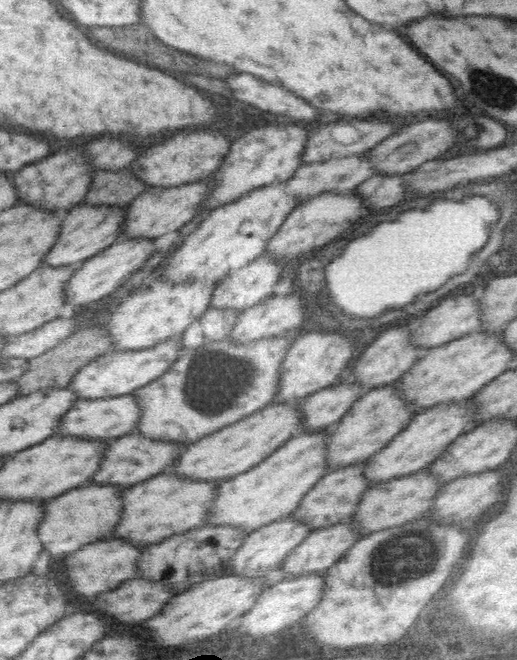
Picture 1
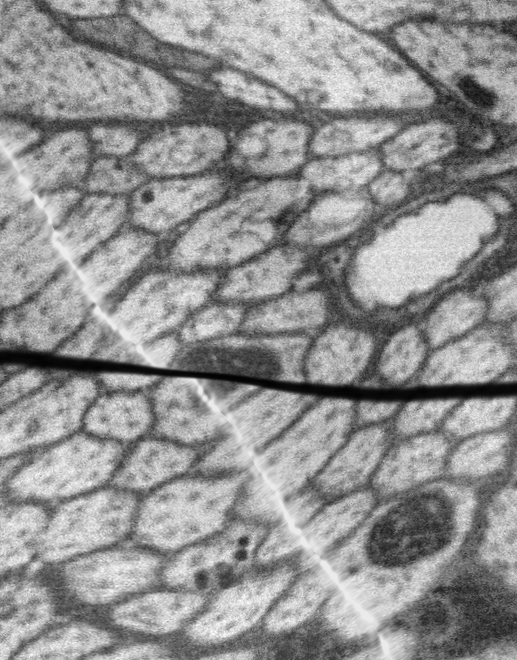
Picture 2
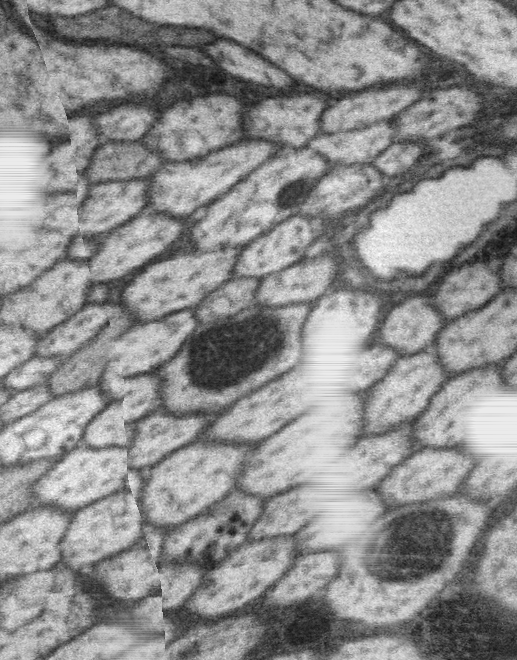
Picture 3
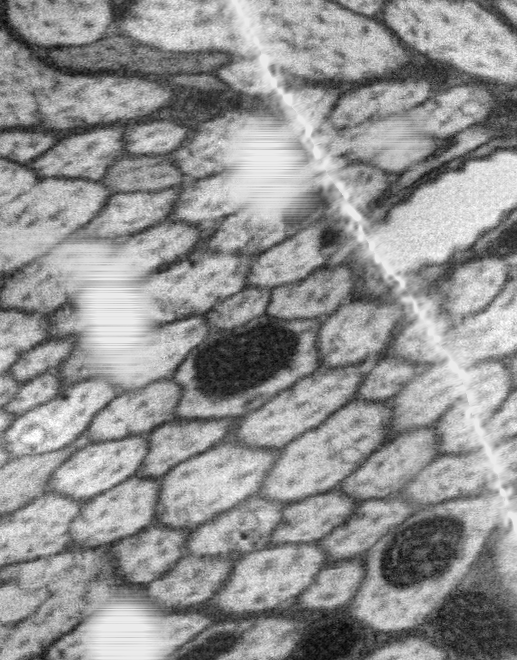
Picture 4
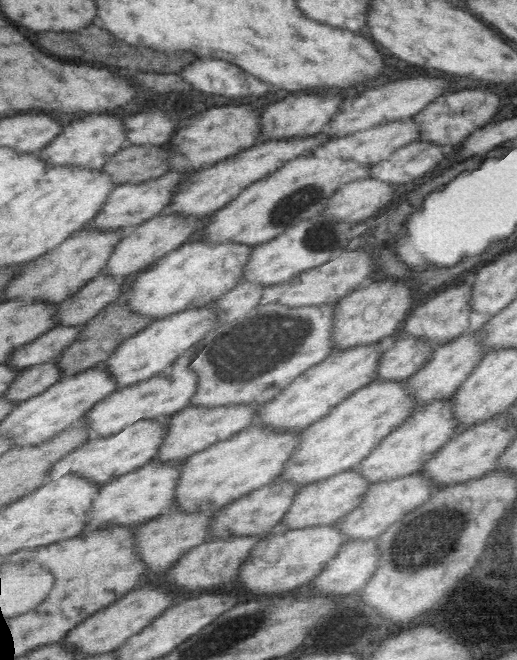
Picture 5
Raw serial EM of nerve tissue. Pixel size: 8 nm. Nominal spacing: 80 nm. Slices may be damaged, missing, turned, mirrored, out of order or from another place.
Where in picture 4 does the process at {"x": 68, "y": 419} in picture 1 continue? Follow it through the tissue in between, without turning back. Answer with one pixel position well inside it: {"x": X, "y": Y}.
{"x": 132, "y": 415}

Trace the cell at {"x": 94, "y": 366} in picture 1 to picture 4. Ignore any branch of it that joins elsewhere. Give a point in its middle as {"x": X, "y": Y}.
{"x": 156, "y": 355}

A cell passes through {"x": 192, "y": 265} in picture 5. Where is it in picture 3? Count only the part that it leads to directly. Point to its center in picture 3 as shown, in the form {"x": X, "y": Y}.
{"x": 166, "y": 288}

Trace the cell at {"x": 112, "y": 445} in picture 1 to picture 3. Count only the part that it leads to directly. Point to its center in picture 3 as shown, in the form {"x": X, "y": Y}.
{"x": 155, "y": 437}

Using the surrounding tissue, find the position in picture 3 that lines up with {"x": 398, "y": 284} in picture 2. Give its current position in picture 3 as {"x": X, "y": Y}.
{"x": 395, "y": 261}

